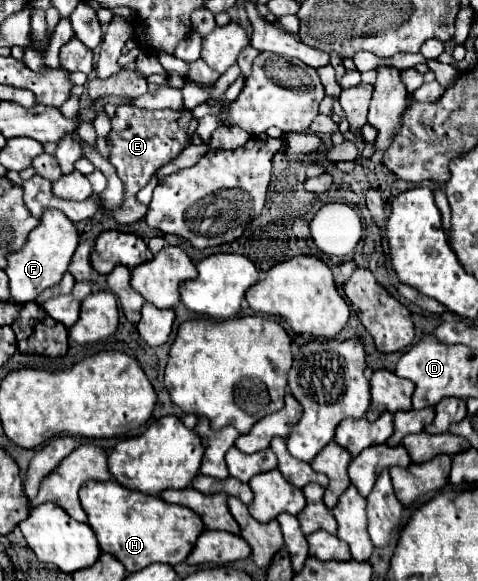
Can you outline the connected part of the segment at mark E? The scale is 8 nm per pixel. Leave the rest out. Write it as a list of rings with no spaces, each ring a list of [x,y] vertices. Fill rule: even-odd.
[[[133,104],[117,106],[115,116],[111,118],[111,138],[113,150],[109,162],[115,166],[119,178],[125,184],[125,202],[117,210],[109,211],[119,224],[131,224],[143,218],[148,206],[137,202],[135,194],[151,180],[151,176],[165,164],[173,162],[187,146],[187,130],[193,114],[187,108],[181,110],[143,110]]]

